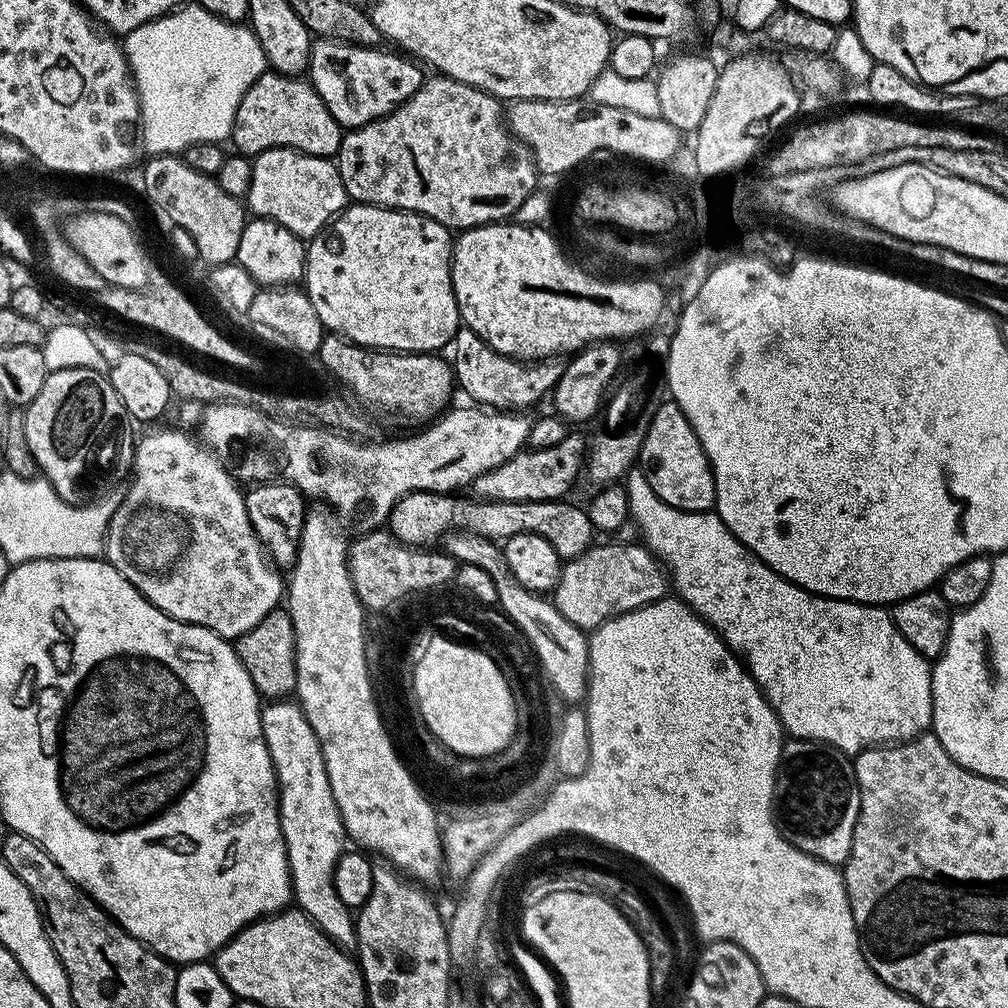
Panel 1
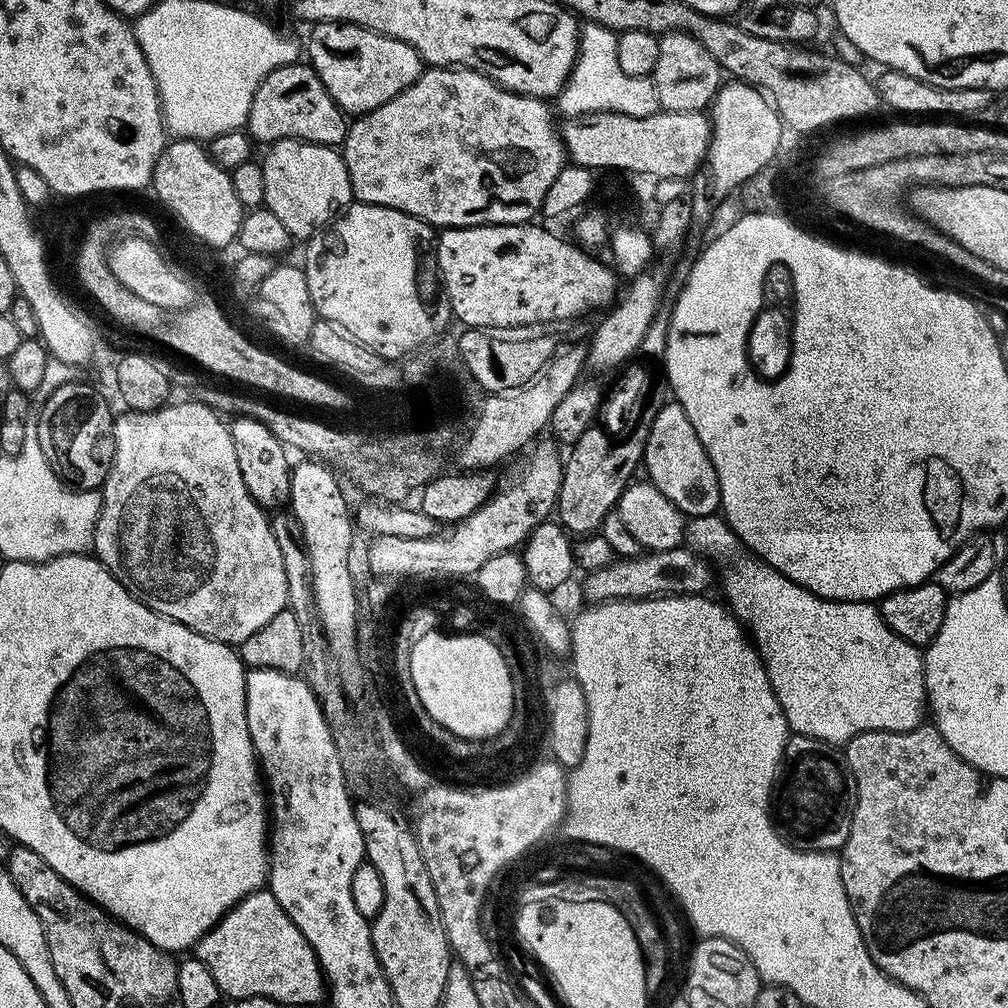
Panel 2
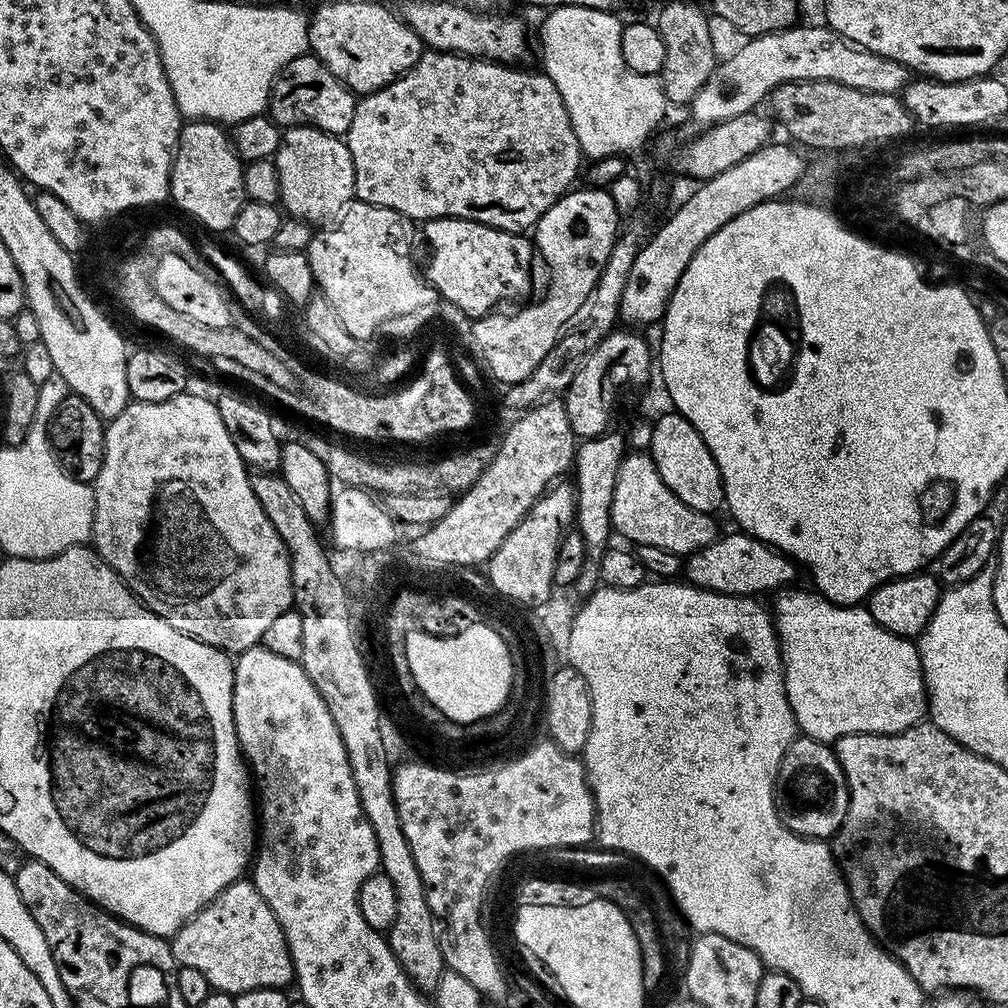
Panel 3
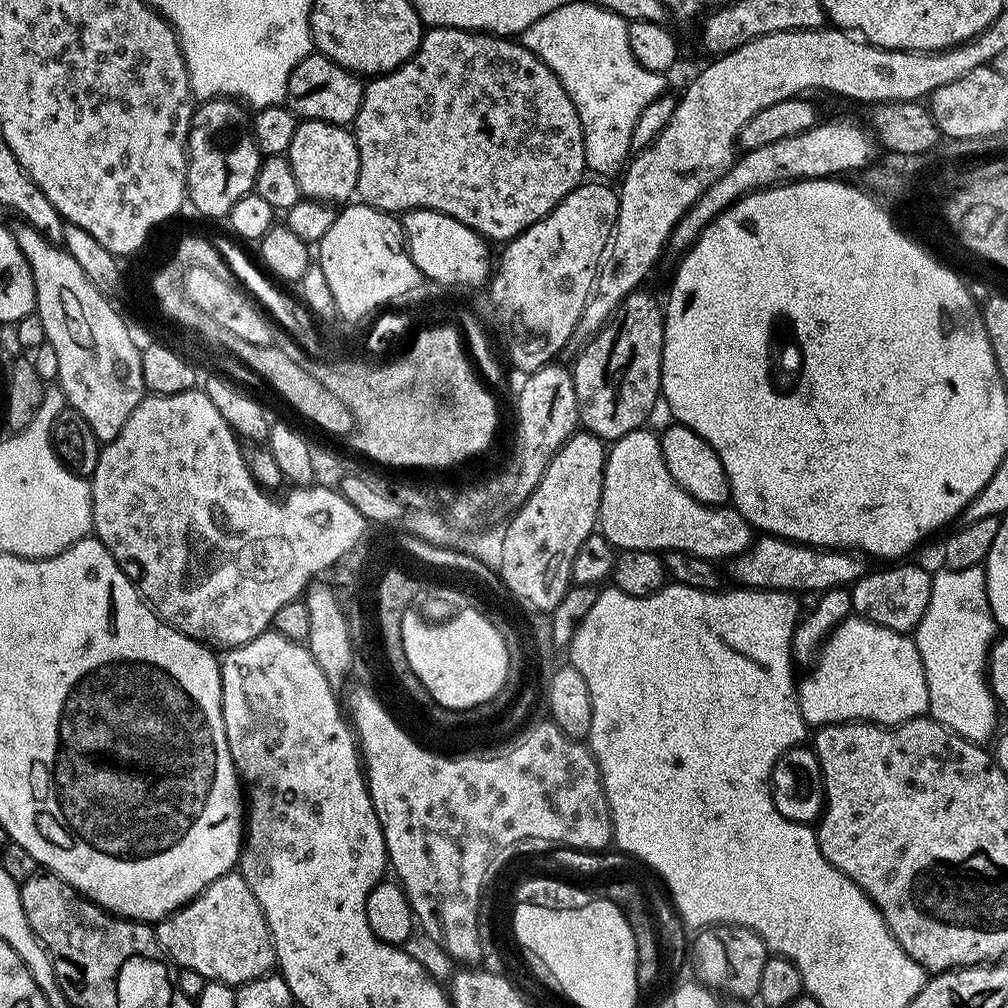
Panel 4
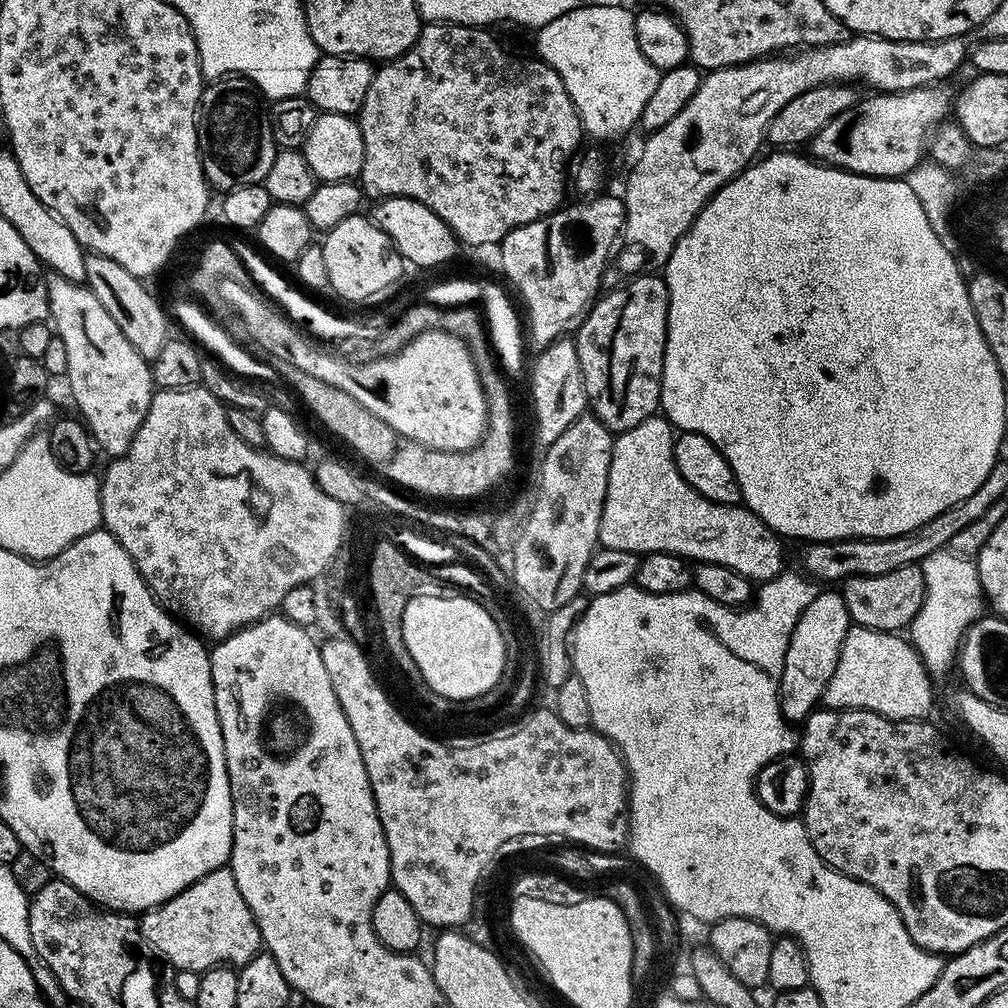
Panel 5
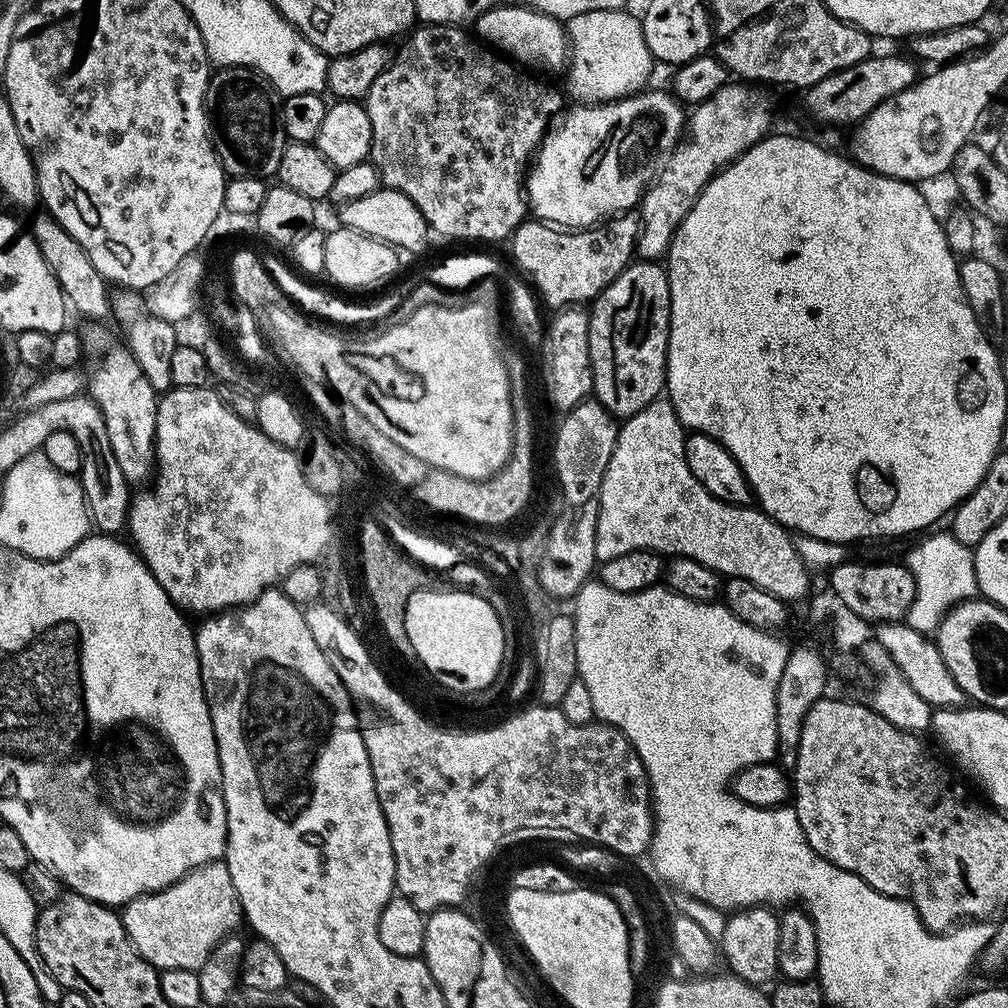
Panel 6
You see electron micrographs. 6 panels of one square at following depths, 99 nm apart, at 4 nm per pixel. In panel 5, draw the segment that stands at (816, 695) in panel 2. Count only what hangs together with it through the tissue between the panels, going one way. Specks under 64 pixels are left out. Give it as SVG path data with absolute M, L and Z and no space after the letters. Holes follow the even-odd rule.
M853 626L844 640L838 666L834 666L834 678L830 678L826 686L822 704L823 707L837 710L861 708L867 712L877 712L888 720L922 720L933 715L932 683L933 677L920 661L920 655L903 635Z

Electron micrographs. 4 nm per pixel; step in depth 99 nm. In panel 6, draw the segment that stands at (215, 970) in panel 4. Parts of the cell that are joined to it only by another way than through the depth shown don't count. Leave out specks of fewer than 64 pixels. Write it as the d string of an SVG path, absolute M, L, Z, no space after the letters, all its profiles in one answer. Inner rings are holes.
M223 859L211 860L192 872L187 872L178 882L166 886L160 892L150 892L147 896L134 898L123 905L122 919L128 940L136 948L136 952L147 964L157 970L165 968L181 968L195 972L206 962L206 958L222 942L225 936L231 936L242 924L244 911L238 898L238 890L234 890L234 881L230 878L230 870Z

